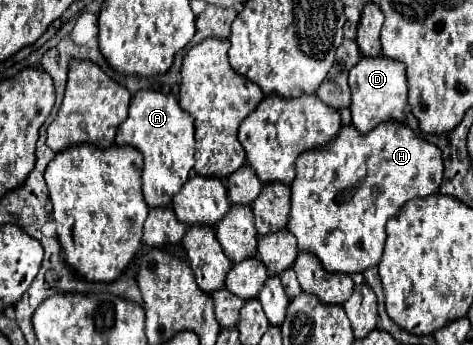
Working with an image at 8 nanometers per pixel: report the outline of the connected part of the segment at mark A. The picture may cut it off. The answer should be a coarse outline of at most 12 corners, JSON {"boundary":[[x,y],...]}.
{"boundary":[[140,90],[118,146],[144,156],[142,196],[170,206],[194,166],[194,118]]}

